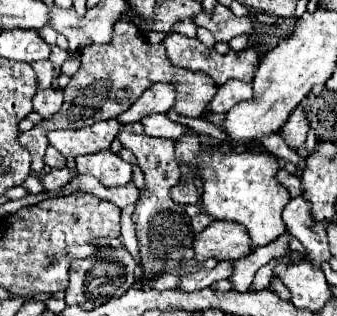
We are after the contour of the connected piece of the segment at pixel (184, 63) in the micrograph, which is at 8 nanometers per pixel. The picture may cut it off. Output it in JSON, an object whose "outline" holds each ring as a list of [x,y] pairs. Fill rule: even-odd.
{"outline":[[[169,34],[165,40],[163,40],[165,48],[167,48],[167,56],[171,60],[171,64],[179,66],[179,68],[187,68],[187,70],[193,70],[193,72],[205,72],[207,76],[213,78],[213,82],[217,86],[223,86],[227,80],[241,80],[241,82],[251,82],[253,80],[253,72],[259,64],[259,44],[251,44],[247,46],[245,50],[241,52],[235,52],[235,50],[229,50],[227,54],[219,54],[215,48],[205,48],[203,42],[199,42],[199,38],[183,38],[181,34]]]}

